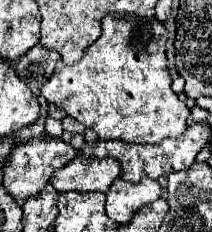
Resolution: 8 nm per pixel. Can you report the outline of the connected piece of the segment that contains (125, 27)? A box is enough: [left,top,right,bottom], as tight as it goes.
[40,16,190,144]

